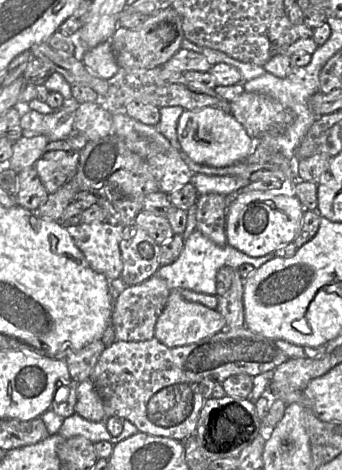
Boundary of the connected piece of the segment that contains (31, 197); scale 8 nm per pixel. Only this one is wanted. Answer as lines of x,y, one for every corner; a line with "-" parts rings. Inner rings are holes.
35,165
18,173
18,191
16,193
18,206
36,211
46,201
48,195

